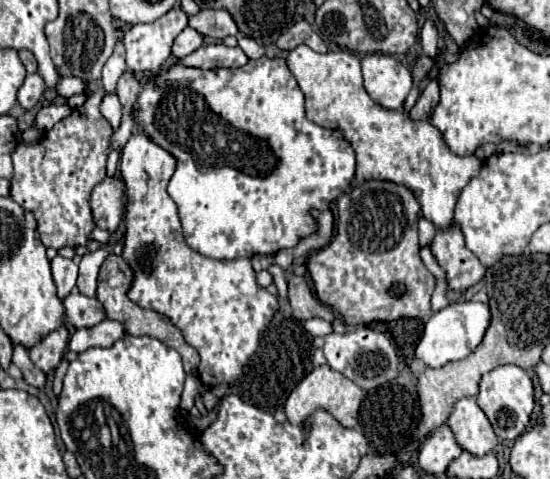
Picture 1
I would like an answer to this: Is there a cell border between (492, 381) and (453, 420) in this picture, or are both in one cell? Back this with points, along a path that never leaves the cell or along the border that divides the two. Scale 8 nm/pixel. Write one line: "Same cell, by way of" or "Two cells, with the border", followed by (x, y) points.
Two cells, with the border (476, 397), (480, 409), (488, 416), (492, 429), (494, 429), (494, 433), (496, 433), (501, 442)

